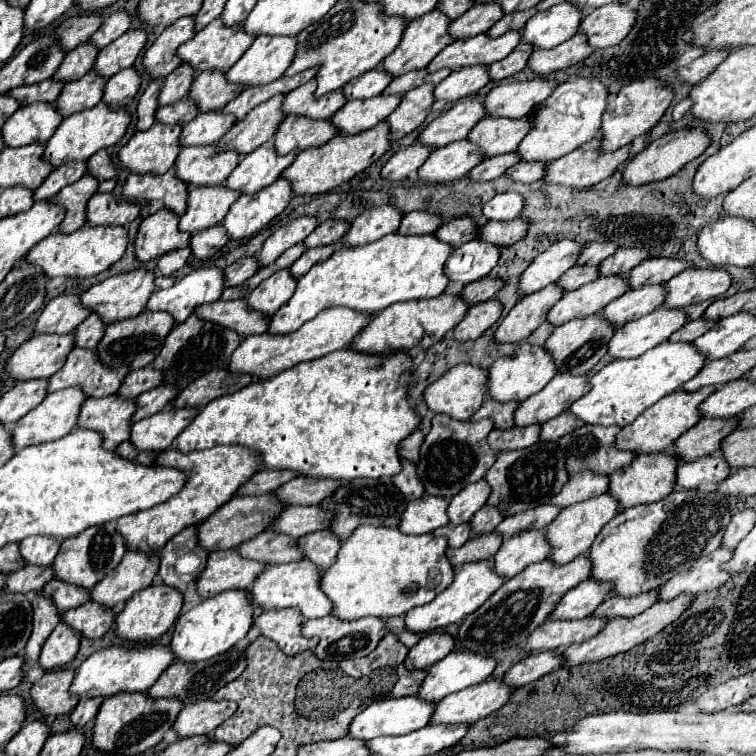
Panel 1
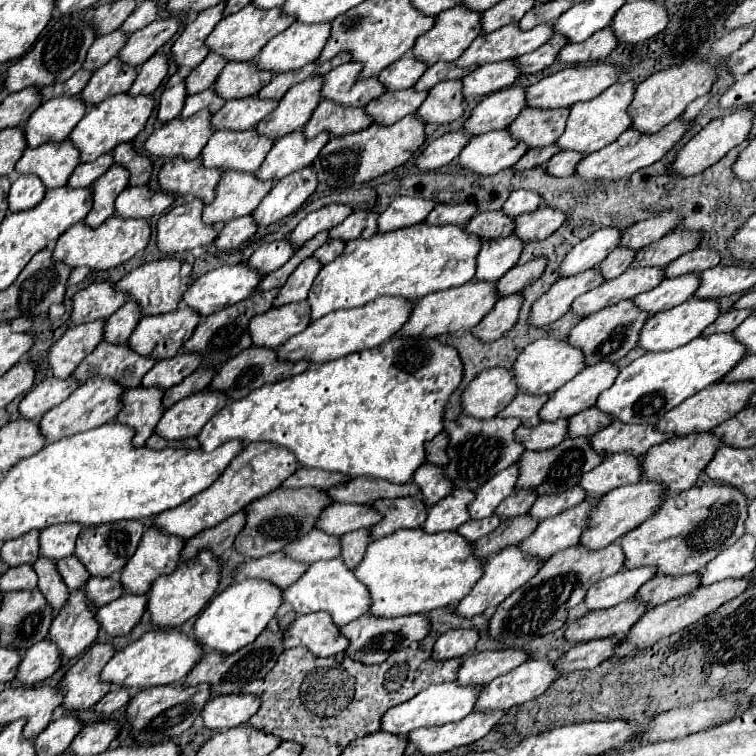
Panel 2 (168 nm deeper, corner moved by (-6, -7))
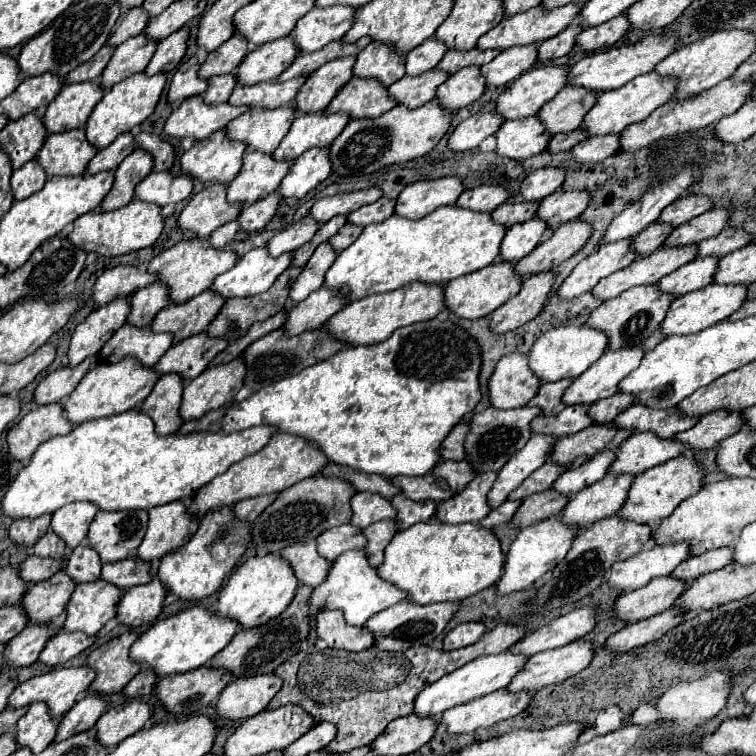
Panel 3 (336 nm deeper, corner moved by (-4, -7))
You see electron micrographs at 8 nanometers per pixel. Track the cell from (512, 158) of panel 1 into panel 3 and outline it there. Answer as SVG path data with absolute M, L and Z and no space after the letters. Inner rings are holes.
M577 128L573 132L567 132L567 134L557 134L551 138L549 142L549 152L561 152L561 150L571 150L575 144L583 142L589 134L583 130L583 128Z

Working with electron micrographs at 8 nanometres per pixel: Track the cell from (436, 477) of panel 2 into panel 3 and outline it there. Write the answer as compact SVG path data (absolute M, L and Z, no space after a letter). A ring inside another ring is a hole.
M443 460L441 464L435 466L435 470L431 474L445 478L455 492L461 492L469 484L469 480L473 480L477 476L473 472L473 468L469 468L467 460L461 460L461 462L445 462Z

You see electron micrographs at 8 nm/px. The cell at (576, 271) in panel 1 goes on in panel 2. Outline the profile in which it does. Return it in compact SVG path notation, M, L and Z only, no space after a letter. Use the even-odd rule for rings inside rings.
M615 248L601 264L597 264L595 268L599 270L599 274L603 276L603 280L613 280L617 276L621 276L629 264L633 262L635 252L631 252L629 248Z

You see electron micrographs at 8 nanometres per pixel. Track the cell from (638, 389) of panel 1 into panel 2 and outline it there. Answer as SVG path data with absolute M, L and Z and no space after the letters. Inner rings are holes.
M715 334L715 336L707 336L707 338L699 336L675 350L647 352L641 358L637 358L635 362L631 362L629 366L625 366L623 370L619 370L619 376L615 378L613 386L607 388L597 398L595 408L601 410L603 414L607 414L611 420L617 418L617 420L623 420L625 424L657 424L657 420L663 418L665 412L669 412L671 408L681 404L685 398L689 398L691 394L697 394L705 386L721 380L743 358L743 354L745 354L745 348L731 334Z

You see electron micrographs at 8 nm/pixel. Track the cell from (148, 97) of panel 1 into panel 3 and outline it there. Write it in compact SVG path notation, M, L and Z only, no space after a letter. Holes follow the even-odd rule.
M193 56L193 58L189 58L187 62L183 62L177 68L177 72L175 72L173 80L171 80L167 100L173 104L175 100L185 100L185 98L203 94L207 90L207 86L209 86L209 80L199 76L199 62Z

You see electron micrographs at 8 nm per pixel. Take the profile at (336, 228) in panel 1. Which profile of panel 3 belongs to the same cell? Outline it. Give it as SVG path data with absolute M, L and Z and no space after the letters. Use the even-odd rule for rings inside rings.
M381 196L377 202L361 206L355 212L351 212L347 216L347 222L357 224L357 226L369 226L369 224L375 224L375 222L389 218L393 212L395 212L395 200Z

